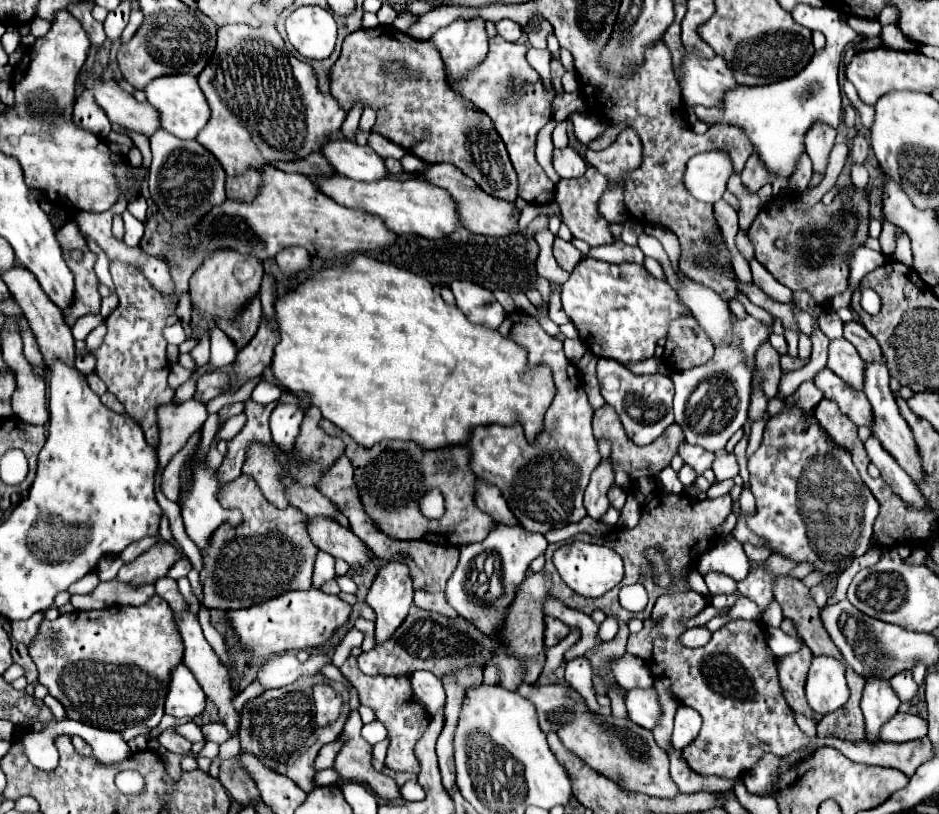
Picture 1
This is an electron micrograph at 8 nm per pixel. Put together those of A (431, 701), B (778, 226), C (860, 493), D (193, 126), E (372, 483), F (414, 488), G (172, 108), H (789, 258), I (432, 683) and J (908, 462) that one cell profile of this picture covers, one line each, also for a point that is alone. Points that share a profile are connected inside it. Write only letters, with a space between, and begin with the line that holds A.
A I
B H
C
D G
E F
J

